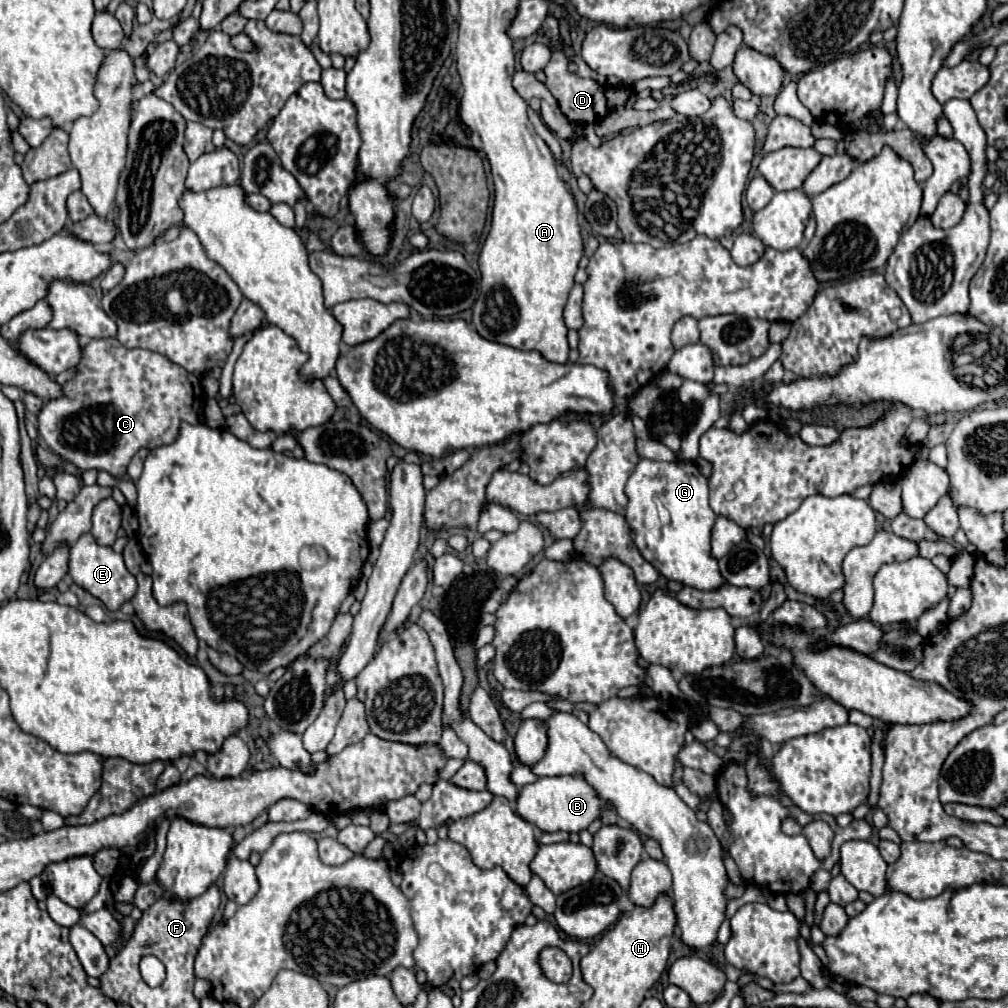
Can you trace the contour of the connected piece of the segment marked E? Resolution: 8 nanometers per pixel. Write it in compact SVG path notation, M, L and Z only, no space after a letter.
M85 533L69 547L69 575L71 579L89 591L93 597L101 599L109 611L117 611L125 601L129 601L137 591L135 577L127 571L123 555L115 553L111 547L101 547L91 533Z

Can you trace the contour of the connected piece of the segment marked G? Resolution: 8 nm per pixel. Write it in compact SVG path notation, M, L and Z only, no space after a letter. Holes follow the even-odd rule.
M641 459L627 481L625 495L629 499L625 507L625 519L633 533L633 543L641 557L657 571L681 585L695 589L717 589L723 585L723 577L717 567L717 559L711 557L711 529L717 515L709 507L709 481L701 475L693 461L651 461ZM661 503L669 511L669 523L661 523Z

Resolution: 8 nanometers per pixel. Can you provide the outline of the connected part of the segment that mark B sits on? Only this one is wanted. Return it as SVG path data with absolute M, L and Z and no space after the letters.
M583 775L539 777L535 783L523 785L515 801L515 813L521 819L539 827L543 833L555 833L555 831L581 833L595 819L601 819L603 809L613 809L613 807L597 795L597 791L585 781Z

